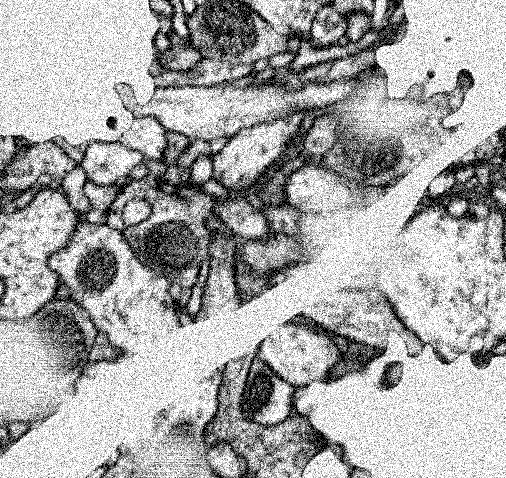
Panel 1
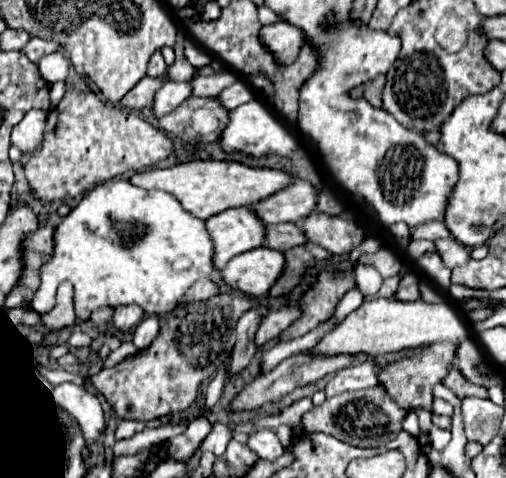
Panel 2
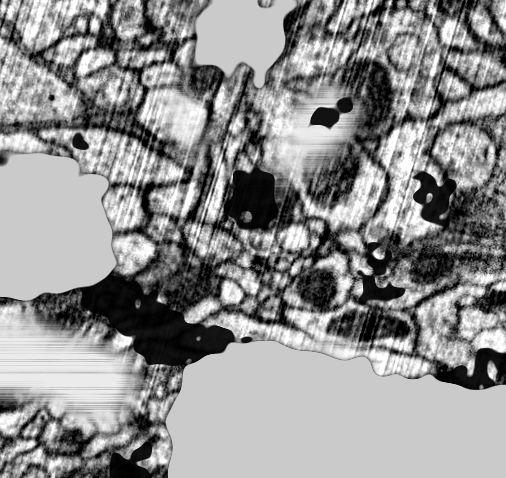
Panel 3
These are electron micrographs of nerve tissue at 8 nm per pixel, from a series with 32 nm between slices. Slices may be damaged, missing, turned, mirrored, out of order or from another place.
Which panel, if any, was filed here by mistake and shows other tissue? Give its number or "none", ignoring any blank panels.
none

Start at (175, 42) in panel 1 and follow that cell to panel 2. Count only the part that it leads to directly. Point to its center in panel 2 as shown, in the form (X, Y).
(409, 380)

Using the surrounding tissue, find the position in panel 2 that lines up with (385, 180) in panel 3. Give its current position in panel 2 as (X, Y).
(457, 166)

